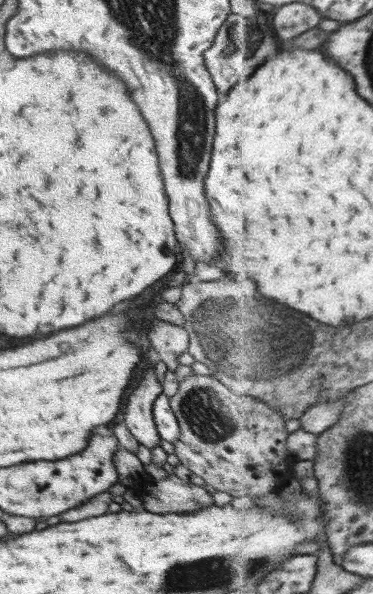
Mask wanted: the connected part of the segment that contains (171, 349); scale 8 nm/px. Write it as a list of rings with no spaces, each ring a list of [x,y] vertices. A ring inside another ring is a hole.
[[[156,318],[149,326],[147,337],[160,359],[166,363],[167,369],[175,372],[179,365],[178,357],[189,349],[189,333],[185,327]]]

